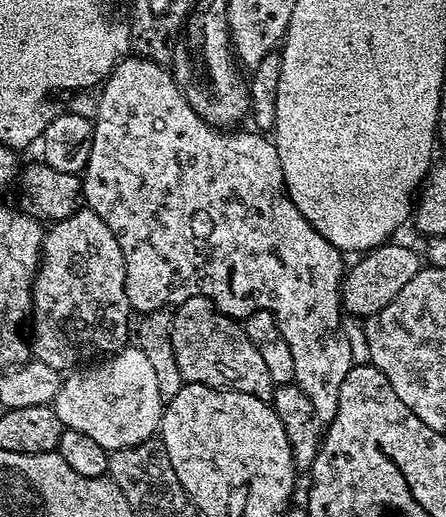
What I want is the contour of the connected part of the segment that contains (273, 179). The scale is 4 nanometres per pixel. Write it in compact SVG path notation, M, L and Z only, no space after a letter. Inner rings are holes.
M129 54L116 65L98 92L97 112L92 125L94 142L90 146L88 164L82 173L82 200L94 214L98 214L98 218L102 218L102 222L106 222L106 226L110 226L114 238L118 238L118 246L126 262L124 283L126 298L128 307L133 313L145 314L167 309L169 306L181 304L186 298L195 296L206 297L210 302L214 302L214 306L220 312L233 318L243 318L255 312L268 312L278 322L282 338L290 342L296 367L294 382L304 391L306 398L310 398L310 402L314 405L314 414L320 419L321 425L326 426L334 418L334 414L338 414L342 382L346 382L346 374L350 374L350 370L354 367L350 342L344 333L342 319L341 284L346 273L345 257L340 249L326 242L326 238L322 238L322 234L318 234L318 230L310 226L310 222L298 210L298 206L294 206L294 202L288 197L288 187L284 184L282 174L282 162L278 158L275 143L267 135L256 130L236 131L240 130L227 132L205 122L185 98L184 91L176 85L175 75L165 65L145 60L139 54Z

